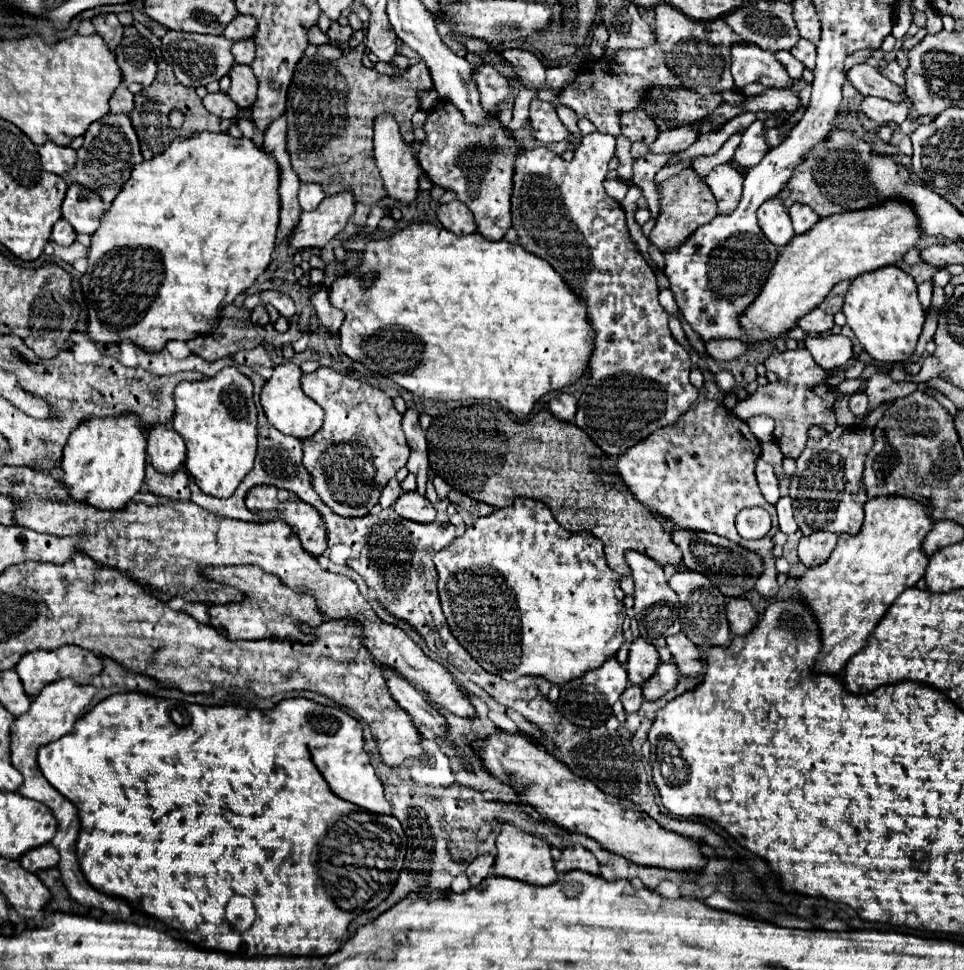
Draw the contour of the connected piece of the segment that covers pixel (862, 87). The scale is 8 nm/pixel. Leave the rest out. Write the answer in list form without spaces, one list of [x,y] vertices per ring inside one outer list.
[[[855,64],[847,70],[847,80],[863,94],[863,96],[879,96],[891,102],[899,102],[903,96],[903,88],[895,86],[891,80],[881,76],[877,68],[869,64]]]

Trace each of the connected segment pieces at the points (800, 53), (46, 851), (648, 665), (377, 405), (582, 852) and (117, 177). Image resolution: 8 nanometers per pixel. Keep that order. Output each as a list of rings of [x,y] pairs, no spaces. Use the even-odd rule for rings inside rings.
[[[801,38],[797,42],[795,48],[791,48],[791,54],[797,56],[797,60],[801,60],[805,64],[805,68],[815,68],[815,44]]]
[[[43,844],[43,846],[37,846],[29,852],[25,852],[19,862],[23,864],[23,868],[27,868],[29,872],[39,872],[39,870],[47,870],[47,868],[53,868],[57,866],[59,862],[59,852],[51,846],[51,844]]]
[[[635,638],[629,648],[627,660],[627,674],[633,684],[643,684],[659,666],[659,654],[653,644],[645,642],[643,638]]]
[[[321,366],[311,374],[303,374],[301,388],[325,410],[323,428],[311,438],[303,440],[303,464],[313,478],[313,488],[319,492],[321,500],[339,516],[355,518],[369,514],[371,508],[379,502],[383,486],[395,478],[395,472],[403,468],[409,458],[409,446],[401,430],[401,414],[395,410],[391,396],[379,388],[361,380],[353,380],[347,374],[335,372],[331,368]]]
[[[569,844],[563,850],[563,856],[559,862],[555,862],[557,872],[567,872],[567,870],[583,870],[583,872],[591,872],[591,874],[599,874],[599,862],[593,856],[593,852],[589,852],[587,848],[579,846],[579,844]]]
[[[107,112],[101,120],[93,122],[87,128],[87,132],[83,136],[83,146],[77,150],[77,162],[67,172],[67,178],[75,184],[81,184],[81,186],[97,192],[99,198],[105,202],[105,206],[109,206],[115,200],[115,196],[119,194],[121,186],[129,180],[133,166],[139,162],[143,162],[143,156],[141,156],[139,140],[131,126],[129,116]]]

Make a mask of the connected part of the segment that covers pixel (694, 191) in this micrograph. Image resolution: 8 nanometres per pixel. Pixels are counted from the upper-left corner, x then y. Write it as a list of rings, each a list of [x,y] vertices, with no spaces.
[[[693,166],[683,168],[679,174],[661,182],[657,186],[657,192],[659,192],[661,212],[655,218],[657,222],[655,222],[655,228],[651,230],[649,238],[661,252],[665,252],[667,248],[673,248],[675,244],[681,244],[691,232],[695,232],[695,228],[699,228],[701,224],[705,224],[717,216],[717,200],[715,200],[711,188],[707,186],[707,182],[693,170]]]

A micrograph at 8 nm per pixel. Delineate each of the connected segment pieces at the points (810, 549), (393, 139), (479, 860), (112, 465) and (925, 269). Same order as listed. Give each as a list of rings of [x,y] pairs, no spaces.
[[[817,530],[809,536],[803,536],[799,540],[797,552],[799,552],[799,560],[811,568],[821,564],[823,560],[829,558],[829,554],[833,552],[833,548],[837,546],[837,534],[833,532],[825,532],[825,530]]]
[[[385,112],[385,114],[381,114],[381,116],[375,118],[373,130],[375,130],[375,136],[373,136],[375,162],[377,162],[377,168],[381,170],[383,180],[385,180],[385,190],[387,190],[387,194],[389,194],[391,198],[399,200],[399,202],[405,202],[405,204],[413,202],[415,196],[417,196],[417,190],[419,190],[417,180],[419,180],[419,176],[423,174],[423,170],[419,168],[419,162],[417,162],[417,158],[413,156],[411,146],[401,138],[397,120],[395,120],[389,112]]]
[[[483,854],[483,856],[477,856],[469,866],[467,866],[467,878],[471,882],[471,886],[477,886],[483,878],[487,878],[491,874],[491,866],[493,866],[493,856],[491,854]]]
[[[123,412],[117,416],[107,416],[107,418],[85,418],[67,438],[67,444],[63,448],[63,462],[61,468],[65,472],[65,476],[61,478],[61,482],[71,490],[71,496],[75,500],[83,500],[89,502],[97,508],[103,510],[119,510],[125,508],[127,500],[131,500],[131,496],[135,496],[141,486],[143,486],[143,478],[145,478],[145,466],[147,466],[147,426],[139,420],[139,416],[135,416],[133,412]]]
[[[921,262],[921,264],[913,266],[913,270],[911,270],[911,266],[909,266],[907,272],[913,276],[913,280],[915,280],[917,284],[923,284],[923,282],[927,282],[927,280],[933,278],[933,274],[937,272],[937,268],[933,268],[933,266],[927,264],[927,262]]]

